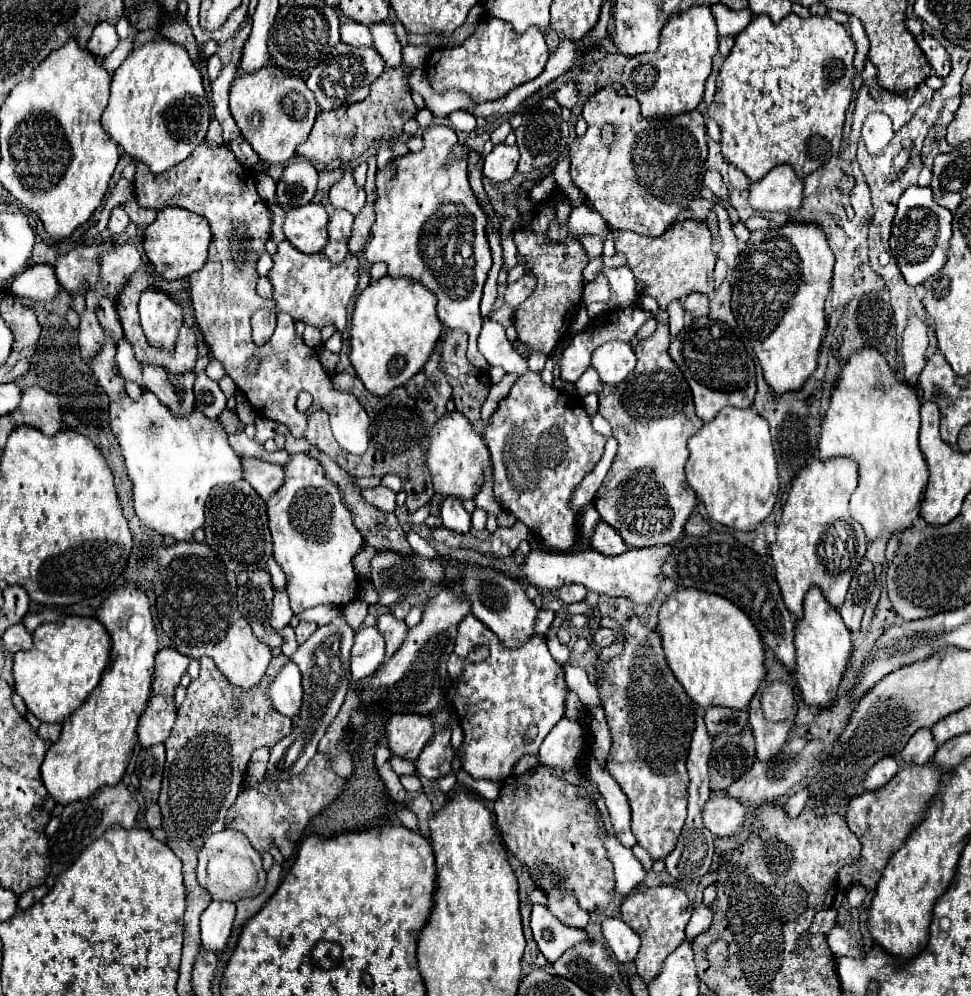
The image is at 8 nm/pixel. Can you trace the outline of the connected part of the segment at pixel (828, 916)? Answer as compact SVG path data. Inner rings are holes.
M826 909L826 911L820 911L820 913L816 913L816 917L814 917L814 923L812 923L812 927L810 927L810 933L830 933L830 929L838 923L838 913L836 913L836 909Z

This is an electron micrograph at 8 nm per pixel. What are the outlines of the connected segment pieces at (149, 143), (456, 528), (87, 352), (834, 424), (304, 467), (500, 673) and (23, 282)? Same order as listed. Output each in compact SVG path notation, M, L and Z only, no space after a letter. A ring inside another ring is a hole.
M168 39L144 43L132 49L122 65L114 71L112 93L102 115L102 127L130 157L146 163L152 173L162 173L184 161L194 147L200 145L200 139L206 137L208 121L210 105L202 87L202 75L182 45Z
M446 497L440 507L442 525L454 533L470 533L470 513L464 511L462 501L456 497Z
M84 309L78 329L80 329L80 351L82 351L82 357L86 361L90 361L90 357L98 353L98 349L102 345L102 339L104 339L104 331L102 331L102 327L98 323L96 313L90 311L90 309Z
M862 349L860 353L854 353L842 369L842 375L834 387L830 407L822 421L818 451L822 461L848 457L858 463L860 479L856 493L850 499L850 515L862 525L868 541L874 541L884 533L902 535L908 527L912 527L912 521L920 517L920 503L928 481L928 467L918 449L918 431L920 401L916 397L916 389L910 387L906 381L898 381L888 367L884 355L880 355L876 349Z
M306 453L290 455L286 469L286 479L280 491L268 499L268 523L274 543L274 559L286 573L286 591L290 597L290 607L294 615L316 607L318 603L328 603L334 607L346 607L358 597L358 575L354 571L352 559L362 549L364 539L360 531L352 523L352 515L348 507L344 505L344 497L338 485L334 485L326 473L324 467L308 457Z
M466 615L458 625L454 653L466 657L480 645L488 647L488 659L482 663L468 663L454 687L454 697L450 697L464 731L464 743L458 757L464 771L468 771L474 779L500 783L512 773L514 763L522 755L538 753L544 737L564 717L568 687L562 667L554 661L546 647L546 639L540 635L534 635L518 649L506 649L486 625L482 625L476 617ZM528 725L538 725L540 729L532 745L524 745L522 741Z
M34 265L20 273L10 291L18 297L28 297L34 301L50 301L58 291L58 281L50 265Z

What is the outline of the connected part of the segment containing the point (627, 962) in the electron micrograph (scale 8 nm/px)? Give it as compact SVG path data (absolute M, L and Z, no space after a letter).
M604 919L602 921L602 935L608 941L616 961L622 965L624 969L624 977L626 969L632 965L638 949L640 949L640 935L632 931L632 927L628 927L622 919Z

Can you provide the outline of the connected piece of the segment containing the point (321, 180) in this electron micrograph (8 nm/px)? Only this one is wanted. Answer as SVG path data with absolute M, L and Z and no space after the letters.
M332 169L332 171L320 171L318 173L318 191L314 195L314 201L322 203L328 197L328 189L344 175L344 169Z

